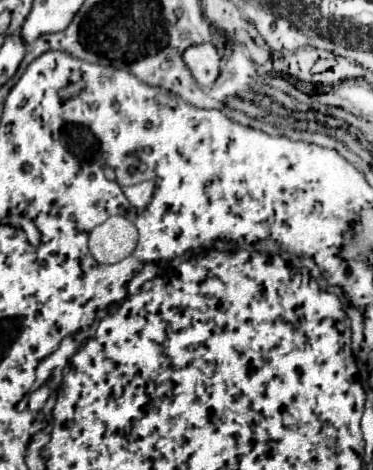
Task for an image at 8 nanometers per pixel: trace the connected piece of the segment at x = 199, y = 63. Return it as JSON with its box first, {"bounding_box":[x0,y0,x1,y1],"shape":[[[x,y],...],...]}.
{"bounding_box":[182,42,220,86],"shape":[[[202,42],[202,44],[194,44],[186,48],[182,54],[182,60],[200,86],[214,84],[214,80],[220,74],[220,68],[218,68],[220,54],[210,42]]]}

